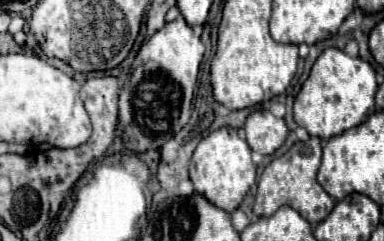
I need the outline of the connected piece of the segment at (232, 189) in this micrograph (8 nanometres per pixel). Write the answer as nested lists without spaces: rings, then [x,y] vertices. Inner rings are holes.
[[[221,126],[197,144],[189,166],[189,178],[195,184],[195,192],[207,196],[207,200],[211,200],[211,204],[215,204],[217,208],[233,212],[235,208],[239,208],[247,190],[255,184],[255,170],[257,166],[251,160],[249,144],[237,134],[235,128]]]

